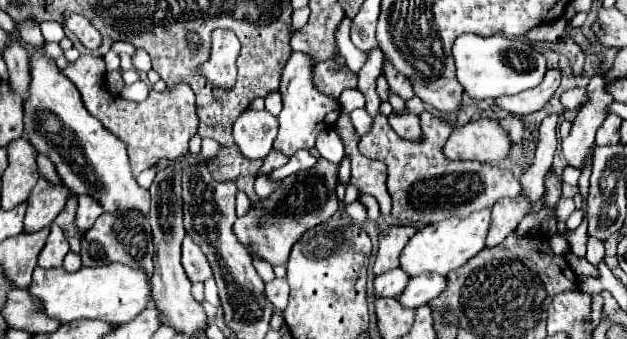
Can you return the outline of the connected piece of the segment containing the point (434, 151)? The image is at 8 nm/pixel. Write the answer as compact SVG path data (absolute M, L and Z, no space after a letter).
M379 49L369 51L369 61L359 71L359 91L365 95L365 109L375 115L371 131L361 137L359 151L369 157L383 161L387 165L387 191L393 199L391 215L401 221L411 223L439 223L447 217L467 217L479 209L491 209L501 197L517 197L521 193L519 181L513 177L509 169L501 169L497 165L483 165L475 161L449 161L445 159L441 147L453 131L453 121L443 119L431 111L423 111L420 115L421 141L405 141L395 135L389 127L387 117L379 115L379 95L375 89L375 81L381 75L383 55Z

